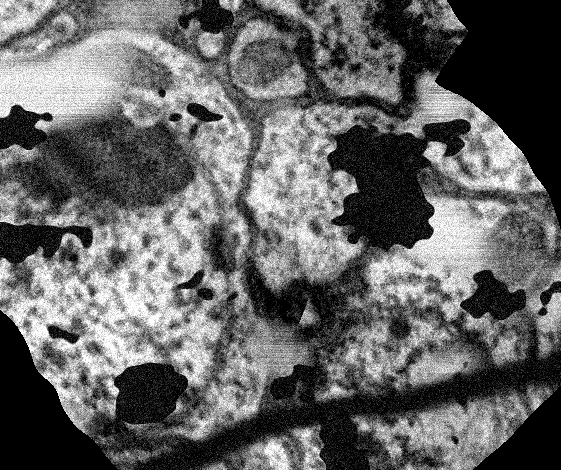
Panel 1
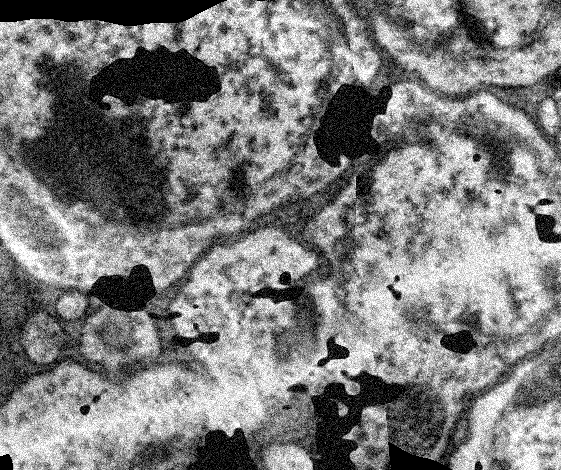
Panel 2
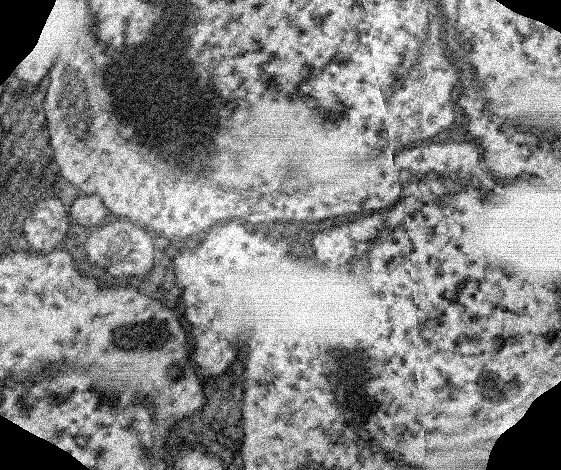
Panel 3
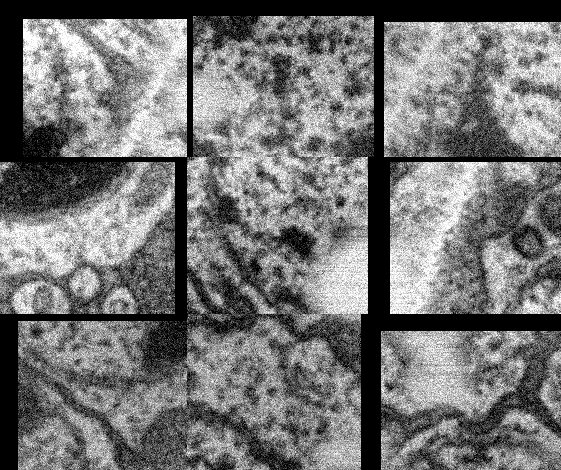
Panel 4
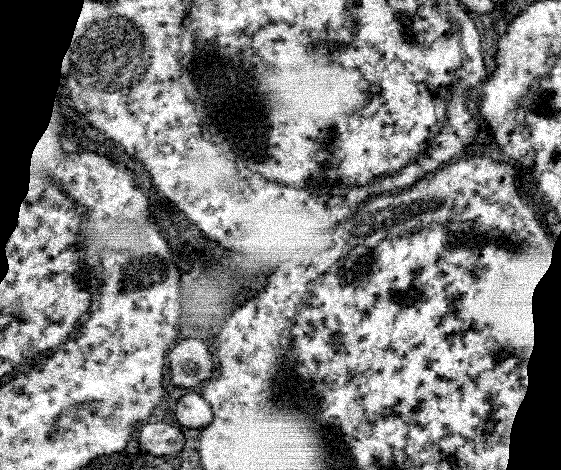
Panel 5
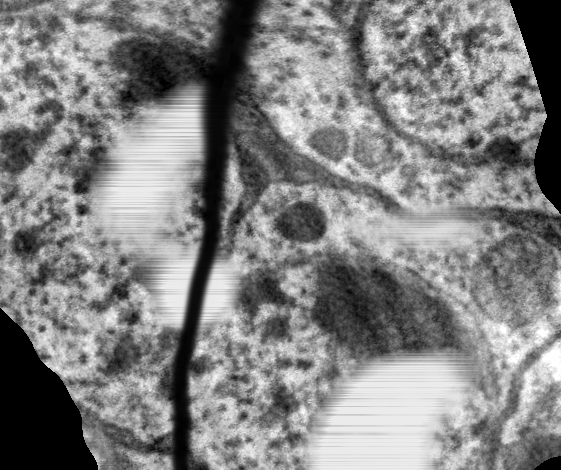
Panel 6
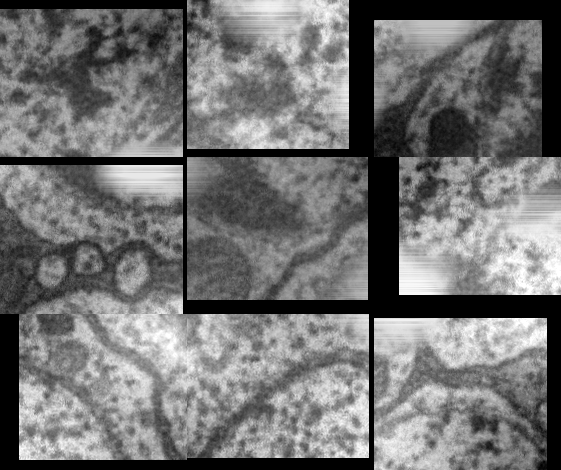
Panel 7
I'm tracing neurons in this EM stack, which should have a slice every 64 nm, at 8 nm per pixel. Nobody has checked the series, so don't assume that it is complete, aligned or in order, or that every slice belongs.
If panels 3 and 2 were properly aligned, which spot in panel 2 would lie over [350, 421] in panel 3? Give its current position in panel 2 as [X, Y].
[418, 332]

